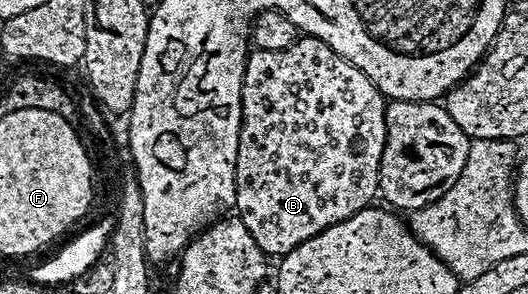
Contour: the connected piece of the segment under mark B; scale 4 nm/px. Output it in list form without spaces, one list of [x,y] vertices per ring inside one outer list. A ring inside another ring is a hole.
[[[303,35],[292,46],[279,52],[251,51],[246,57],[244,82],[242,83],[242,125],[236,141],[234,157],[234,204],[239,208],[240,219],[248,226],[248,234],[256,238],[256,246],[270,258],[281,258],[291,252],[300,242],[320,234],[328,226],[356,214],[371,203],[373,196],[379,195],[378,171],[380,158],[386,141],[386,106],[378,87],[370,81],[355,64],[348,63],[343,56],[336,54],[323,40]]]

